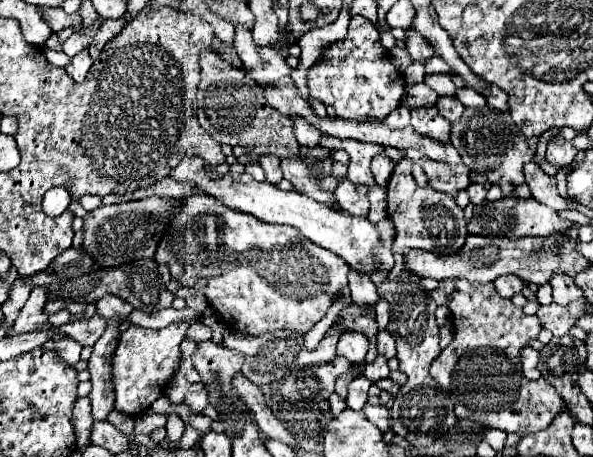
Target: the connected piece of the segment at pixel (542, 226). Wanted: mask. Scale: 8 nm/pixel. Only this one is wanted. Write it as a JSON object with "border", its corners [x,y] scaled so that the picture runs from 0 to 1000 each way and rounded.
{"border":[[[852,431],[845,440],[818,440],[815,449],[801,449],[801,466],[794,488],[788,492],[794,514],[815,514],[815,519],[858,519],[858,523],[875,523],[875,519],[926,519],[939,505],[956,505],[963,519],[973,519],[970,488],[949,484],[939,462],[926,457],[922,449],[909,444],[899,431],[875,435],[875,431]]]}

